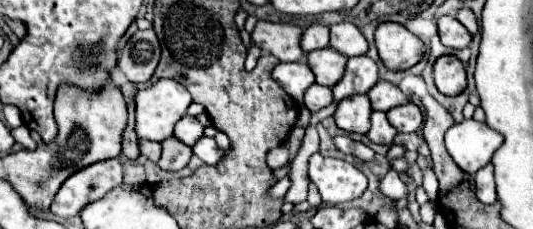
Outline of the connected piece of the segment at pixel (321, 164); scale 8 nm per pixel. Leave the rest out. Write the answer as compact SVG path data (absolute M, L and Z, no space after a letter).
M319 152L309 158L309 178L327 204L355 200L367 188L367 178L361 170L345 160L323 158Z

